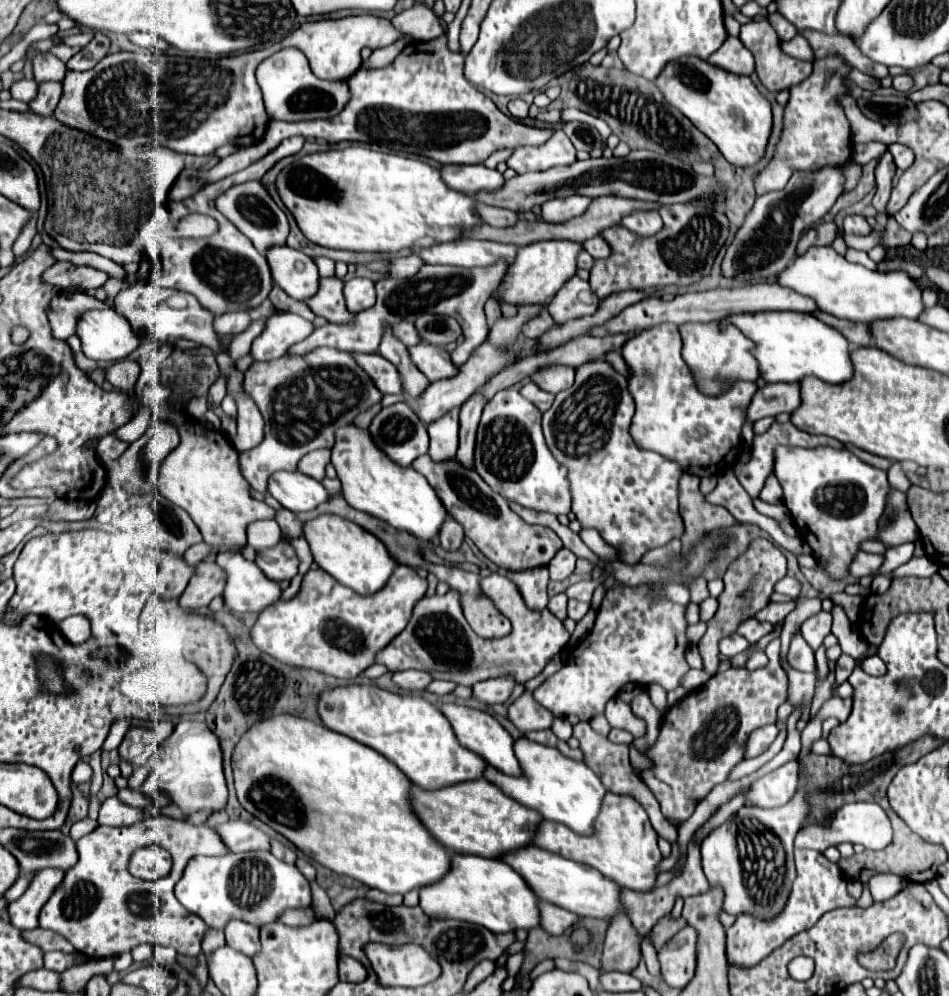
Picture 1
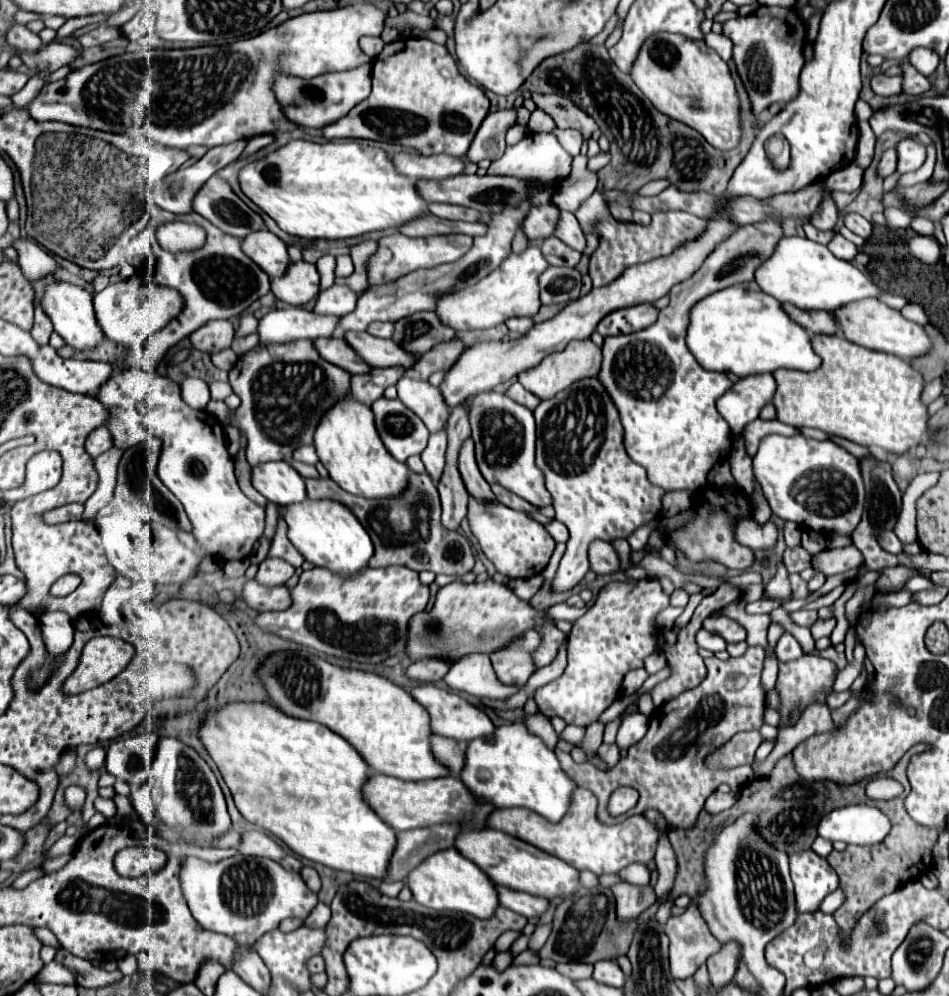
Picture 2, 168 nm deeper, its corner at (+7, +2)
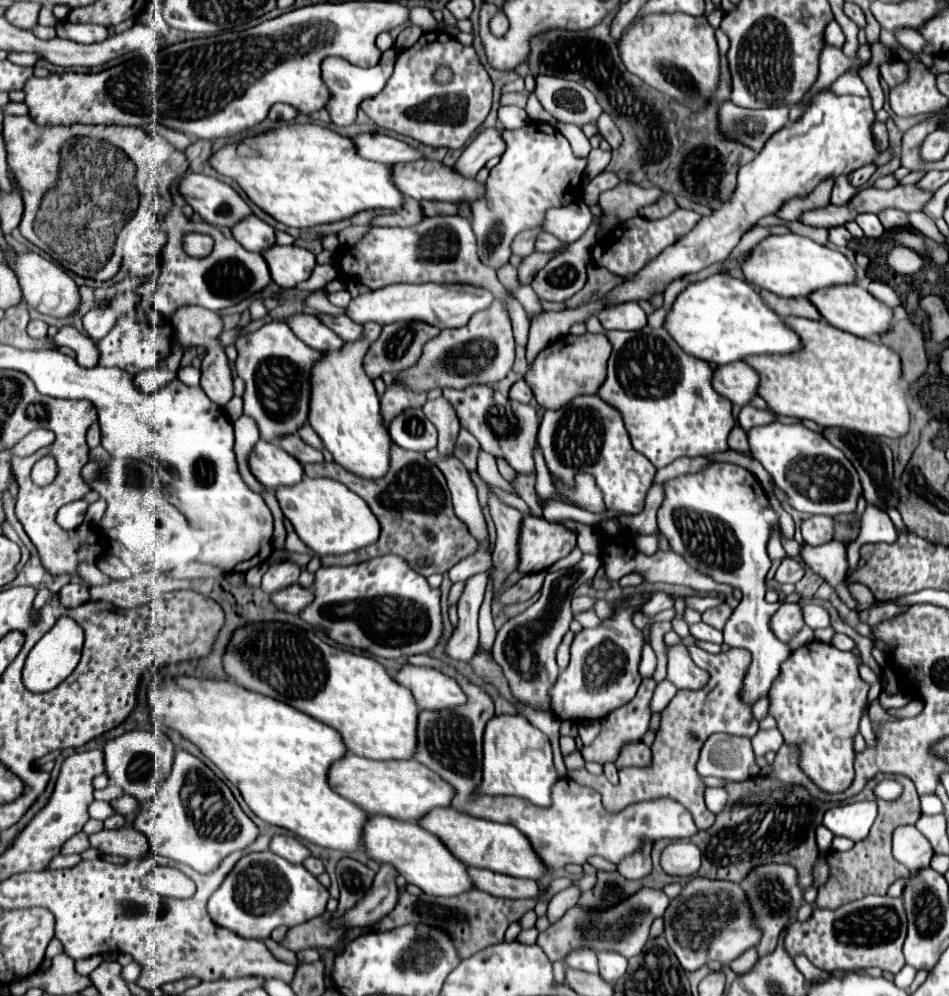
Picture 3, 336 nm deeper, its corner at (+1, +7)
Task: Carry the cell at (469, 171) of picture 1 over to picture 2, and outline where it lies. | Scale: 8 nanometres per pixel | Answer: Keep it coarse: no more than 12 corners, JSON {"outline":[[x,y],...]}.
{"outline":[[394,155],[396,169],[418,179],[466,173],[450,155]]}

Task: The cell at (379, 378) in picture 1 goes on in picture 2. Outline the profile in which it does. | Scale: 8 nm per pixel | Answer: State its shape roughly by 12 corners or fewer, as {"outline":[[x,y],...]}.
{"outline":[[344,339],[314,341],[326,361],[352,375],[370,373]]}

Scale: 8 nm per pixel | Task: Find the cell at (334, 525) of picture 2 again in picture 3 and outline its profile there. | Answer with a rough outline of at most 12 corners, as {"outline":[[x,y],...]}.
{"outline":[[330,478],[276,488],[318,556],[376,542],[368,504]]}

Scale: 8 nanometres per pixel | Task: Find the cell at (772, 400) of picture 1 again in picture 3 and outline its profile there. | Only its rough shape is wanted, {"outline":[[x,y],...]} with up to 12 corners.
{"outline":[[748,364],[714,370],[712,388],[746,406],[756,396],[758,372]]}

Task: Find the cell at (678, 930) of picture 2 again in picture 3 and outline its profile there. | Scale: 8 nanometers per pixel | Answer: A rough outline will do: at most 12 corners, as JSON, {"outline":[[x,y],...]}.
{"outline":[[696,876],[664,936],[684,970],[760,942],[740,884]]}

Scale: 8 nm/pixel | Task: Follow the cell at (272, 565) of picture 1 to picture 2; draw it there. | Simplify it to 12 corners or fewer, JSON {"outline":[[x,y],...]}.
{"outline":[[266,557],[258,583],[284,585],[294,567],[278,557]]}

